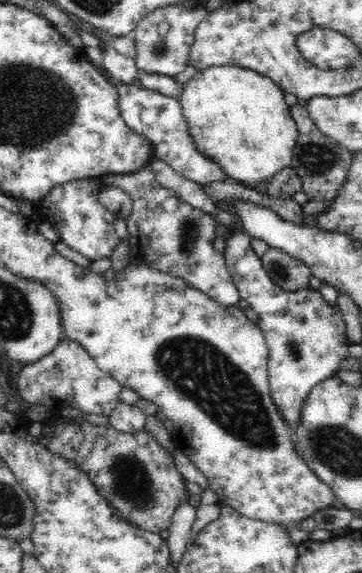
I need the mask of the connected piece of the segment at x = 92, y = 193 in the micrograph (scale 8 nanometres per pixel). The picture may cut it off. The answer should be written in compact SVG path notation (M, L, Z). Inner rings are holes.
M95 178L75 180L71 183L59 185L36 204L37 218L50 223L60 234L59 241L65 242L90 259L106 258L117 247L121 238L115 231L114 224L118 219L99 203L100 187Z

